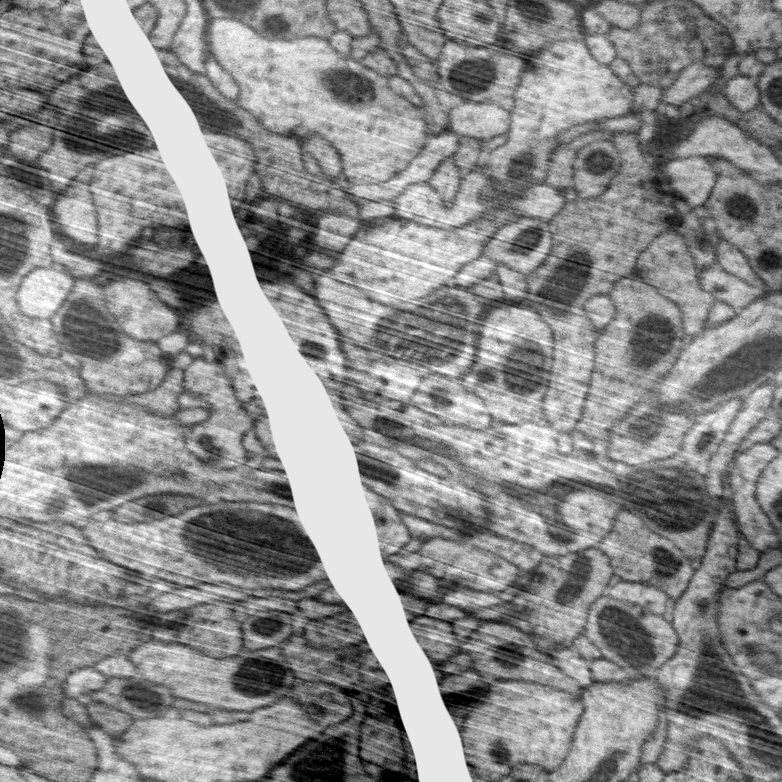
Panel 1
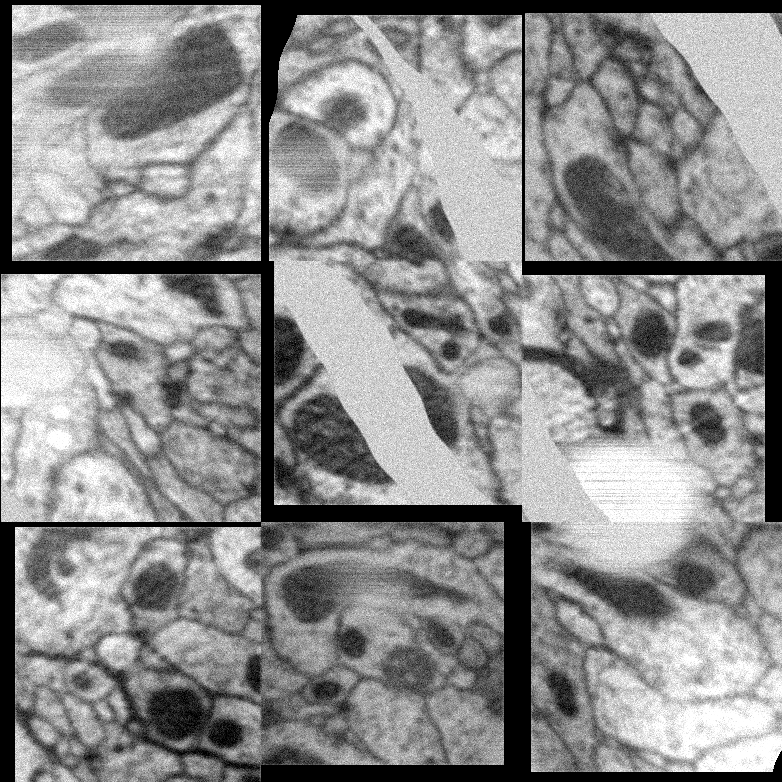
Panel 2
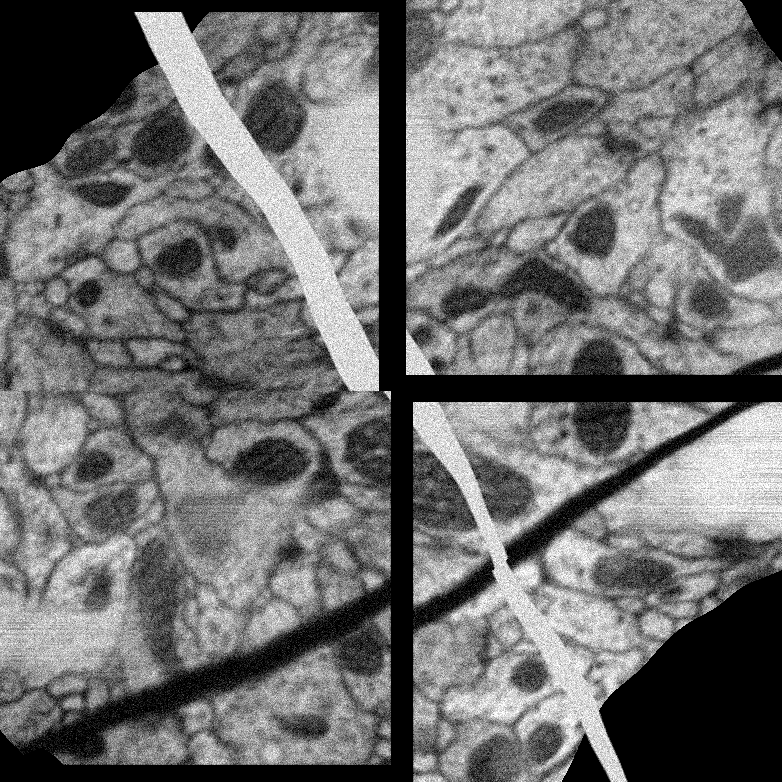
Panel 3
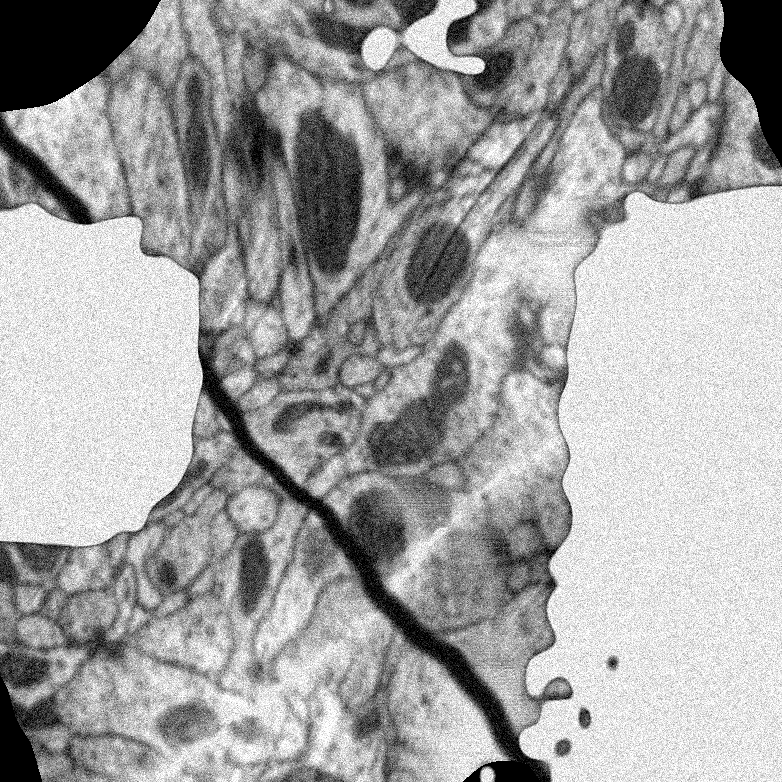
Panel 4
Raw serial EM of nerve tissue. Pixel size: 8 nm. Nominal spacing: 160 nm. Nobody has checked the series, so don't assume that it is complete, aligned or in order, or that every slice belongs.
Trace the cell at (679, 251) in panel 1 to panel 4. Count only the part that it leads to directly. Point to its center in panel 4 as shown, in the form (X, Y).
(475, 641)

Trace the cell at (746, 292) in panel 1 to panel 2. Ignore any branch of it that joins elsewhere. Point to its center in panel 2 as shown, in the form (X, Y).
(67, 206)

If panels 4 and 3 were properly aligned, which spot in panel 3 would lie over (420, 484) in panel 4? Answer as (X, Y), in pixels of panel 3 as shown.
(327, 467)

